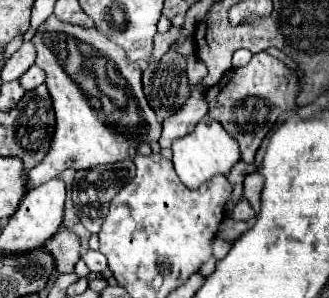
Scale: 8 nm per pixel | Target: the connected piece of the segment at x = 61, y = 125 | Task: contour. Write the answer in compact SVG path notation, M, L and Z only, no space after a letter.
M50 16L34 34L32 38L38 56L36 66L40 66L46 72L46 86L52 96L54 112L56 112L56 132L50 146L50 152L46 158L28 172L26 190L34 190L40 184L48 182L50 178L56 178L66 168L74 170L88 170L98 164L114 164L120 160L126 160L126 156L134 156L136 148L146 142L158 142L162 124L156 120L154 110L148 106L146 96L142 92L140 82L140 66L136 62L128 62L124 58L124 52L114 46L106 36L102 36L96 28L84 28L84 26L70 26L54 16Z

